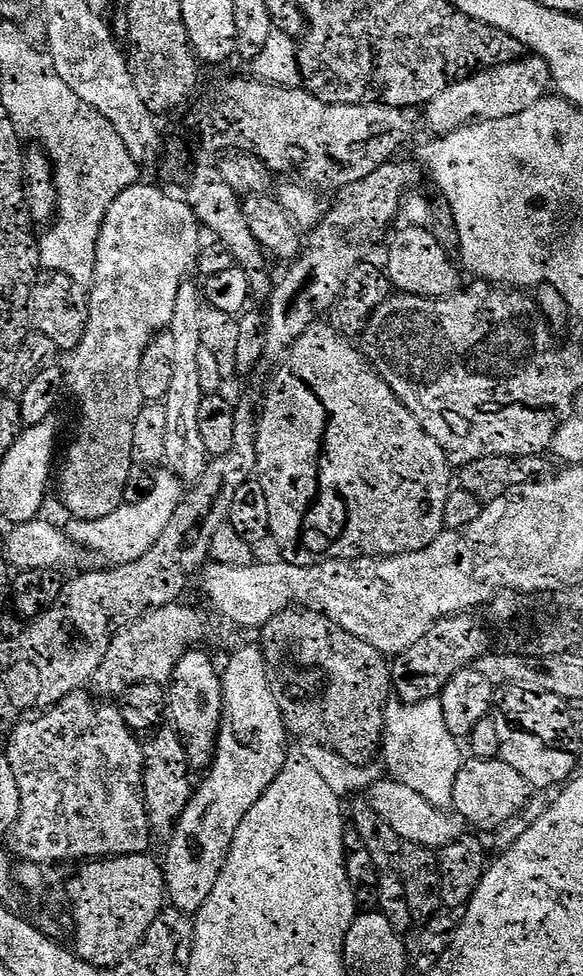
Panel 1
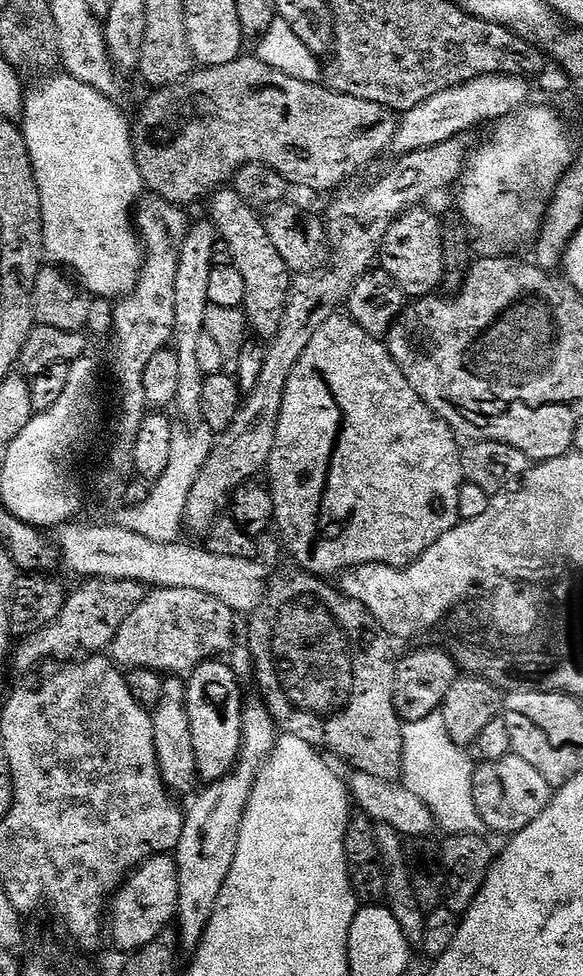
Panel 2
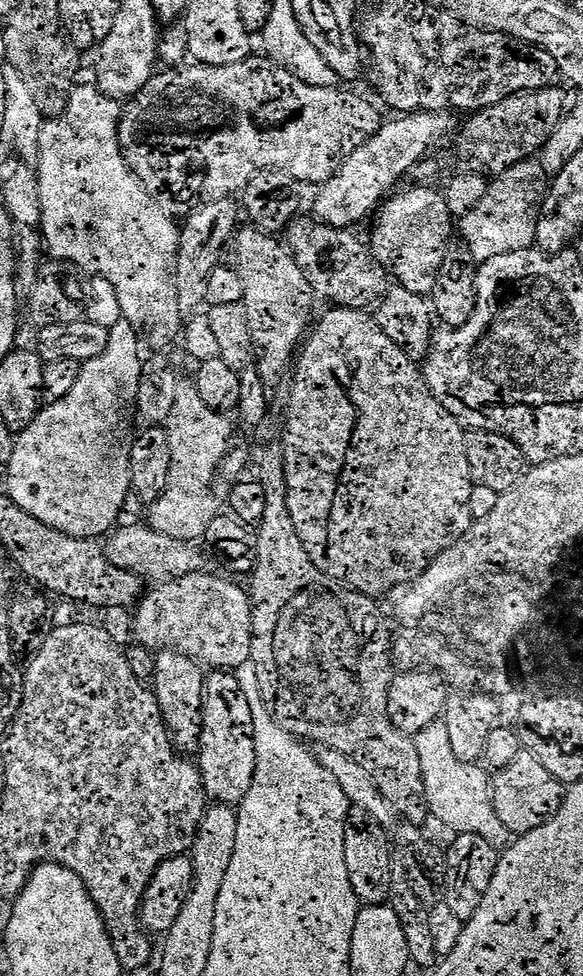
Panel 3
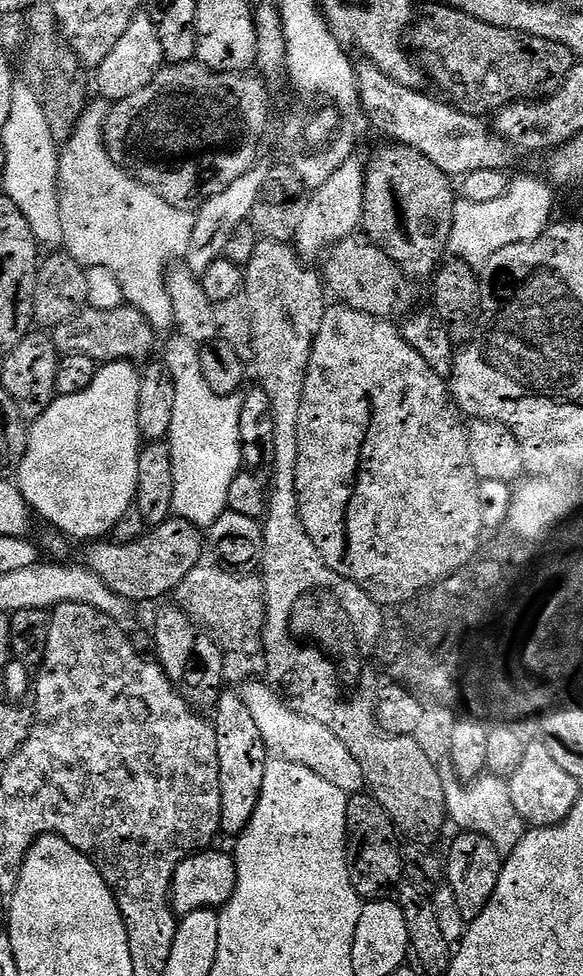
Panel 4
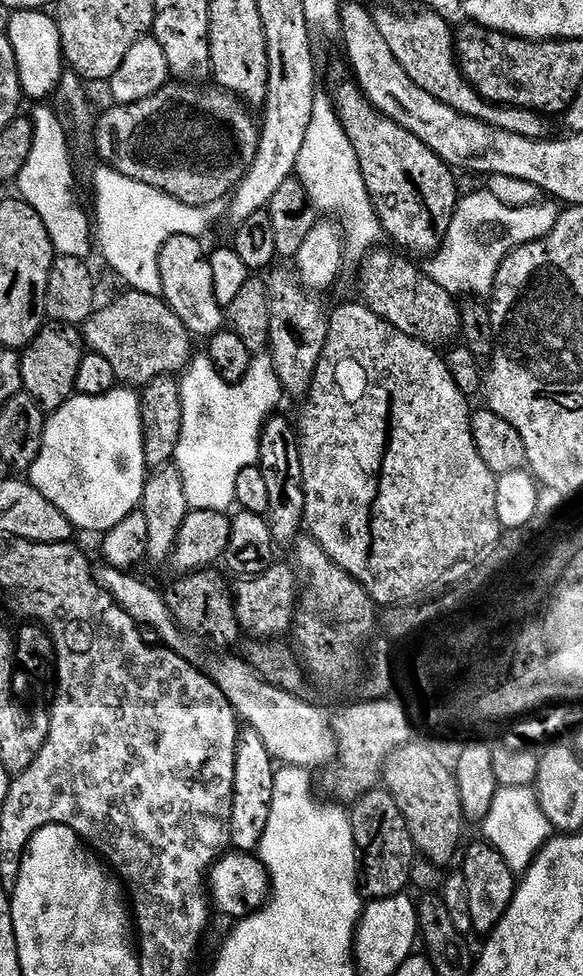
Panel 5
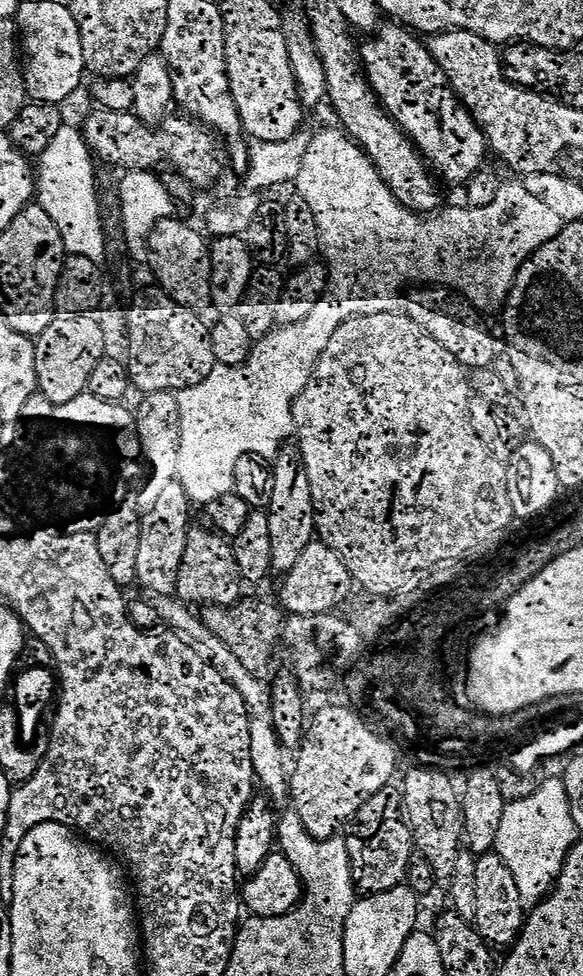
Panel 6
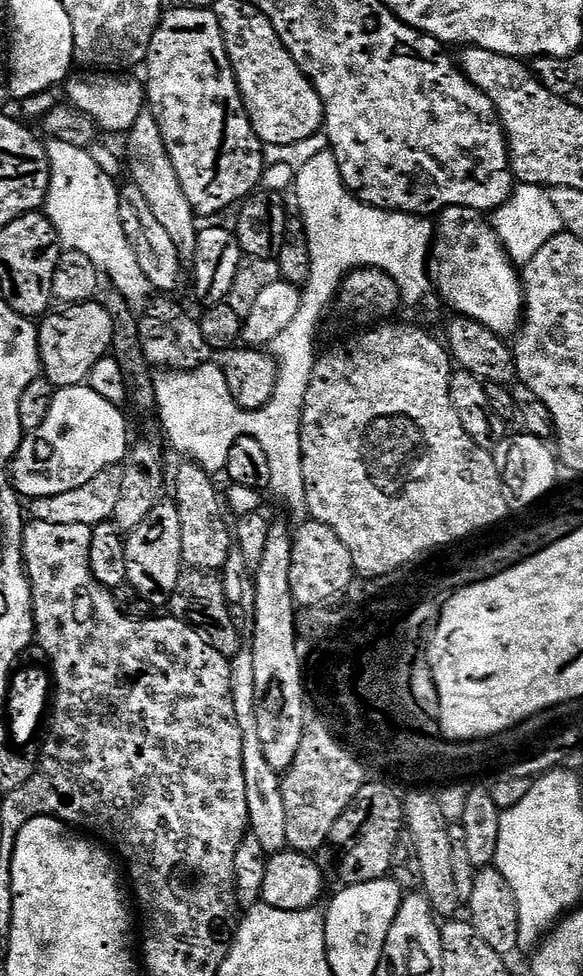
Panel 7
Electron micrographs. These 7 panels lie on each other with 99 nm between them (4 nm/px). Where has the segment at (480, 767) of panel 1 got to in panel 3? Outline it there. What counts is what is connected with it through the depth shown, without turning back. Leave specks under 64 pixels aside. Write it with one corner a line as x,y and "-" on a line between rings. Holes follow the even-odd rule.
521,750
509,765
499,769
491,777
492,801
502,826
509,834
523,834
540,828
546,820
554,816
562,806
566,795
565,785
560,783
534,754

